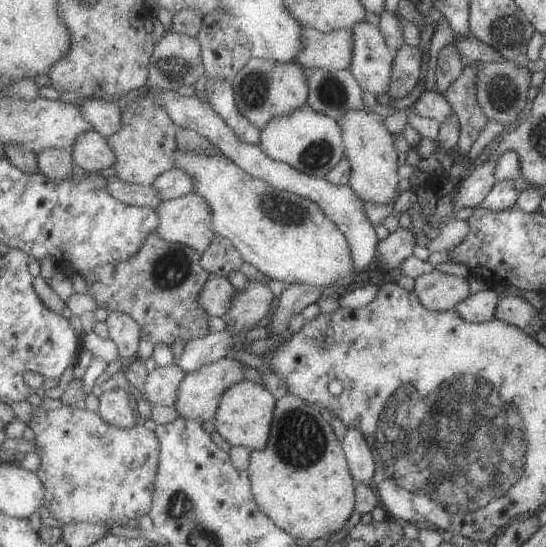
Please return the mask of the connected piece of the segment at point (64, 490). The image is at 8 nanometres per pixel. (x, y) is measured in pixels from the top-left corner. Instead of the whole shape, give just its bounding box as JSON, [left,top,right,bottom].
[27,406,161,527]

